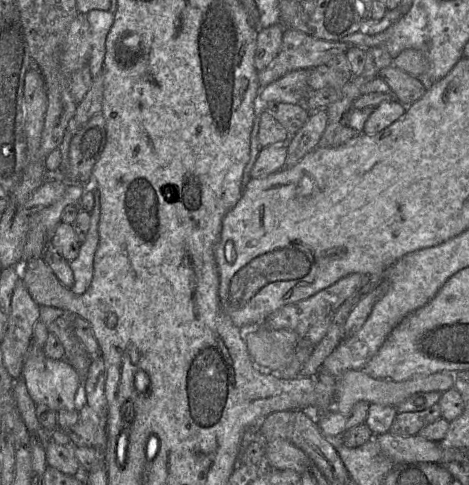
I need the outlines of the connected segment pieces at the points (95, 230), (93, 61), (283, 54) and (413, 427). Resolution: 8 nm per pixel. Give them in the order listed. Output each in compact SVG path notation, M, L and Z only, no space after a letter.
M92 190L94 207L91 211L91 223L85 240L80 244L79 254L76 259L69 262L73 271L74 284L71 291L77 295L83 294L90 286L94 273L94 256L99 243L100 220L100 192Z
M91 10L86 14L91 29L91 52L88 66L92 77L96 77L103 71L105 57L105 42L109 30L114 22L114 13L110 10Z
M290 27L285 28L280 50L272 62L258 72L258 83L261 88L278 80L287 73L298 69L310 69L328 62L334 55L344 53L350 46L342 40L327 41L312 37L304 32Z
M438 404L420 411L397 413L388 432L404 437L415 436L439 418L441 411Z

